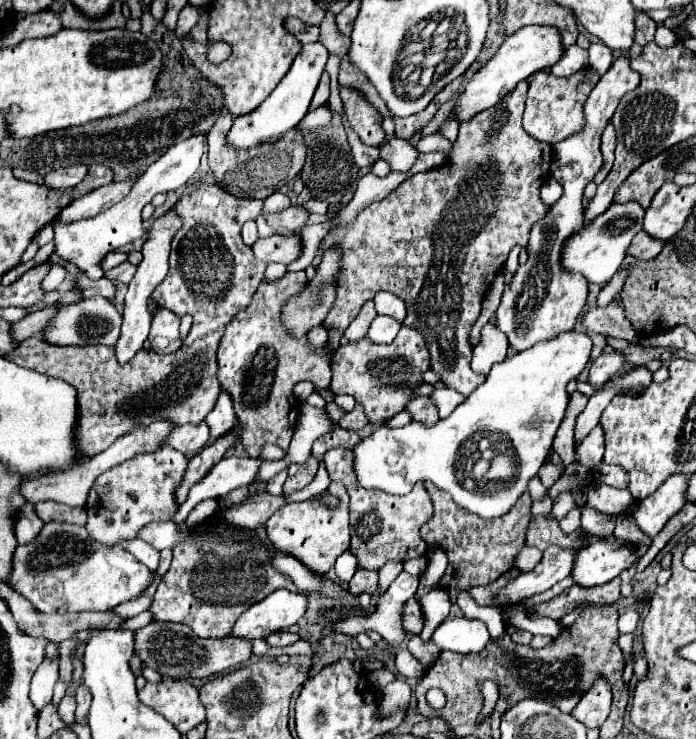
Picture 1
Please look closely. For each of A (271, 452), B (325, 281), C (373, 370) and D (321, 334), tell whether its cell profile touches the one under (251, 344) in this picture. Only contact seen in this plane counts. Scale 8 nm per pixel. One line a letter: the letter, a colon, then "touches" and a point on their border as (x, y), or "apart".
A: touches (273, 444)
B: touches (282, 312)
C: touches (330, 369)
D: touches (312, 345)

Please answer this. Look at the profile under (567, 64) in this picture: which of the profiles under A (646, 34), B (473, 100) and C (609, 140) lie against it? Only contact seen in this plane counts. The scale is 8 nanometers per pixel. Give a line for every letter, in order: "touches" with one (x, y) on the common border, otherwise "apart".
A: apart
B: touches (558, 60)
C: apart

